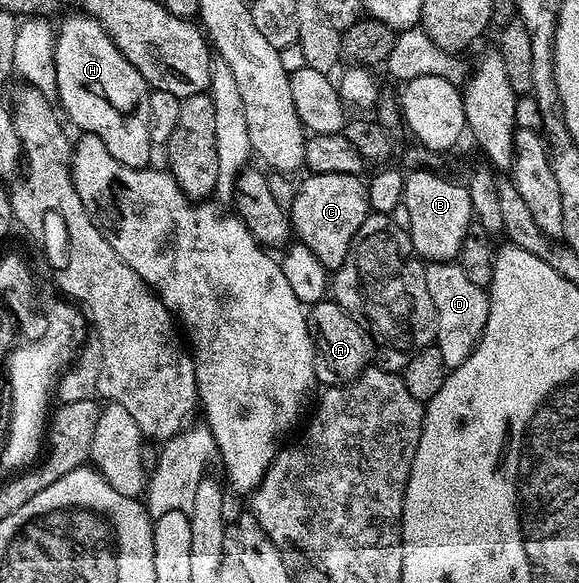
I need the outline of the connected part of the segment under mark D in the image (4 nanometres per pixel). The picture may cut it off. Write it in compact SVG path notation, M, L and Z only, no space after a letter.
M431 261L426 265L428 295L436 307L438 335L436 344L440 355L444 355L447 370L456 368L478 346L484 327L488 323L490 295L483 286L472 283L468 275L454 261Z

